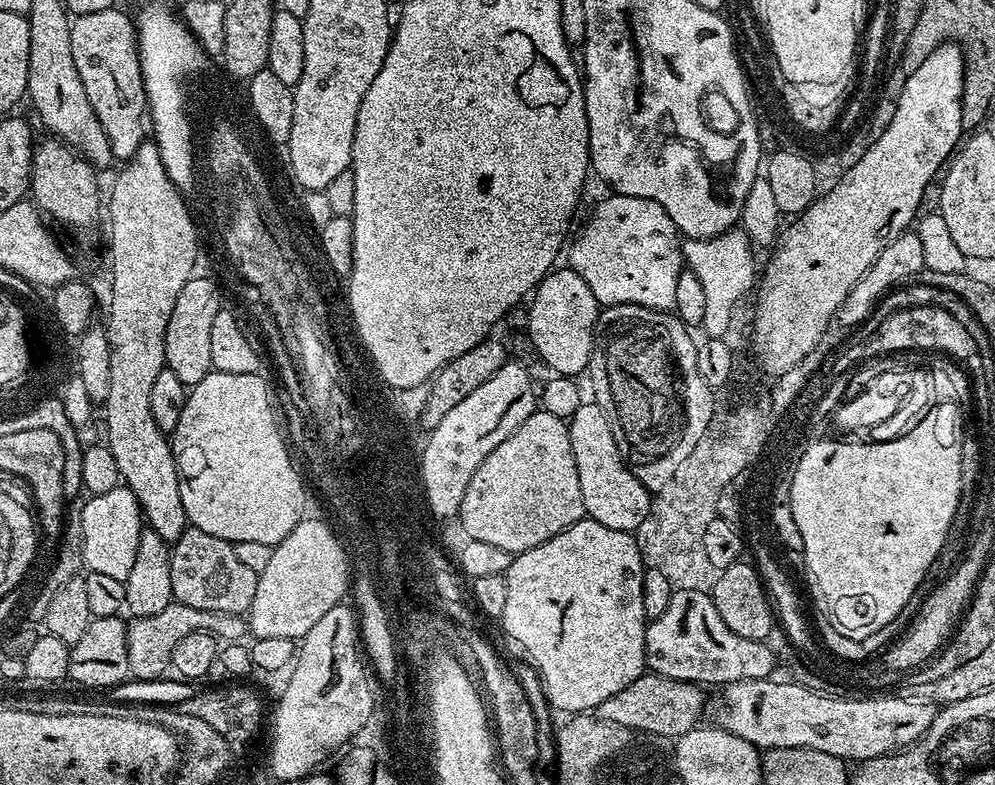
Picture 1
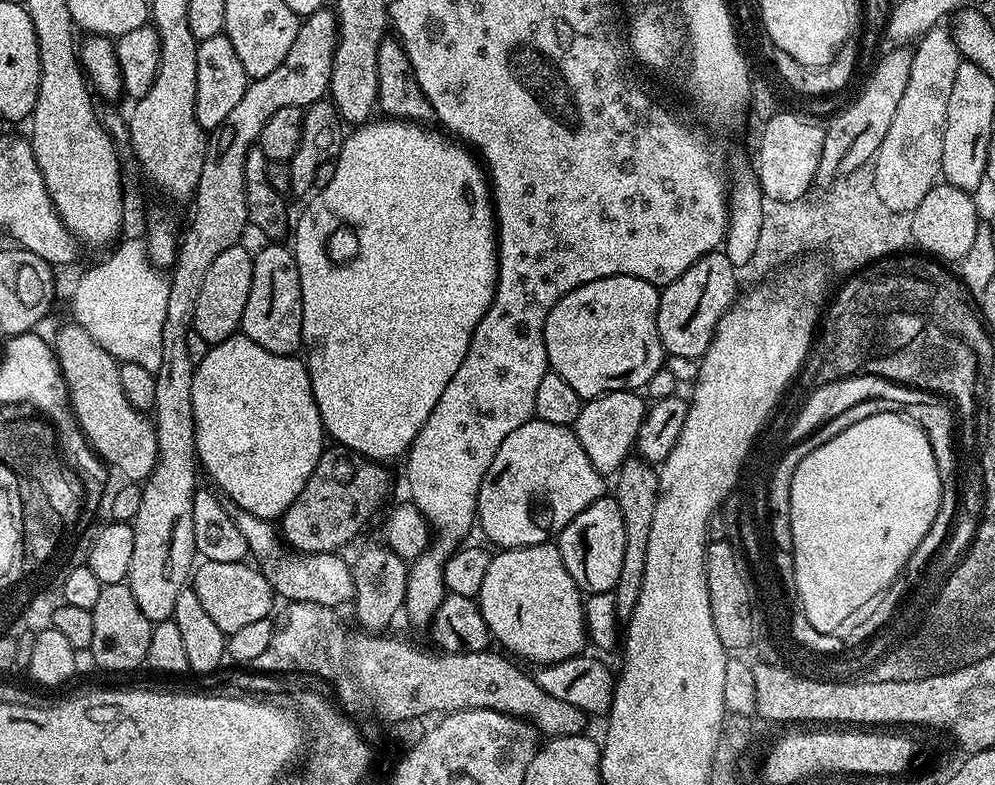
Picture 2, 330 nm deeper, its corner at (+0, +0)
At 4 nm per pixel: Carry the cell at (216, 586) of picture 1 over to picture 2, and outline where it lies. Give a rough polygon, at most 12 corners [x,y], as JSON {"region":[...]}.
{"region":[[204,560],[190,577],[232,636],[273,615],[272,586],[248,562]]}

